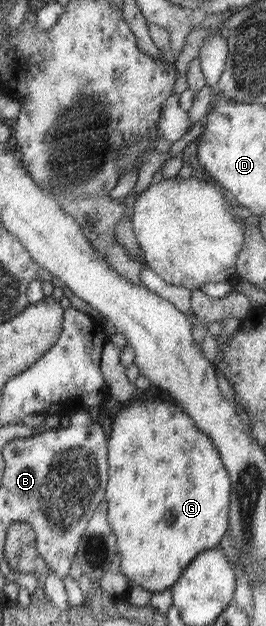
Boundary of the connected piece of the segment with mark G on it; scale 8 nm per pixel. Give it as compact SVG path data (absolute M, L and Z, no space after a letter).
M142 395L121 404L113 423L111 424L111 486L107 486L107 504L111 506L111 526L115 526L115 534L118 535L118 549L121 558L121 571L130 580L131 585L142 586L151 592L159 592L170 589L177 584L179 577L189 568L191 561L206 550L217 548L228 532L229 507L231 496L231 481L226 465L213 440L197 424L194 419L184 411L176 402L163 399L154 400L151 397L143 398Z

